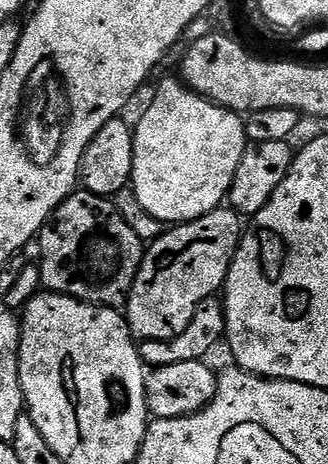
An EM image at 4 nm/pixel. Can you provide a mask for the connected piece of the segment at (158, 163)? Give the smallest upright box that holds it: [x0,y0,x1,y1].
[130,79,249,226]

